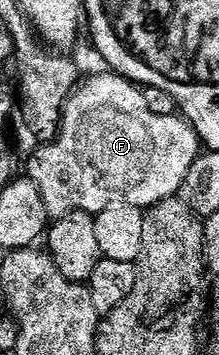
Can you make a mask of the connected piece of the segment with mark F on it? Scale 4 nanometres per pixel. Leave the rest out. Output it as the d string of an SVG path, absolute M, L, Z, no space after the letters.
M105 72L83 77L74 87L62 113L62 127L56 137L37 148L38 155L30 162L28 177L40 188L46 211L51 219L62 218L72 210L97 215L112 204L132 204L149 208L160 200L173 198L181 191L188 168L200 153L200 135L185 117L177 113L160 116L148 108L142 90L121 74Z

